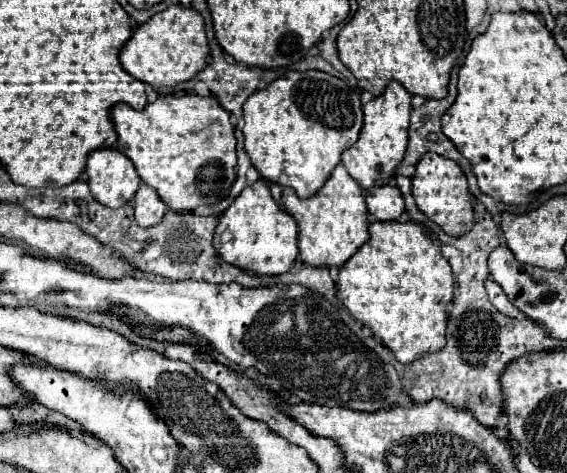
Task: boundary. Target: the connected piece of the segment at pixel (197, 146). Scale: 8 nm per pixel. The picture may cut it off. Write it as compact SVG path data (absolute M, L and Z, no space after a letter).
M166 94L144 110L134 110L128 104L116 104L110 110L110 120L118 134L116 148L126 154L136 166L144 184L154 188L158 196L176 212L192 212L200 204L216 204L222 200L236 180L236 136L230 124L230 114L220 106L216 96L198 94Z

